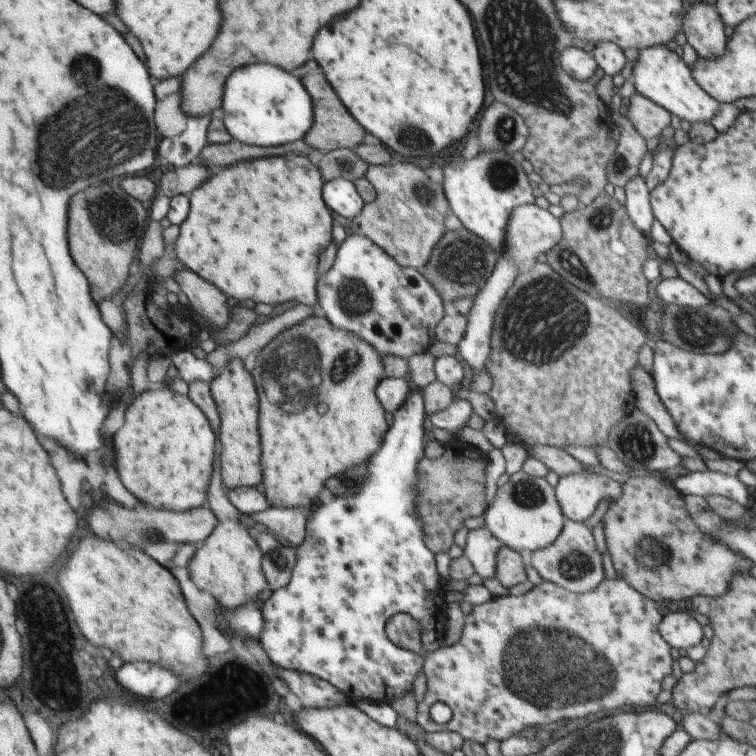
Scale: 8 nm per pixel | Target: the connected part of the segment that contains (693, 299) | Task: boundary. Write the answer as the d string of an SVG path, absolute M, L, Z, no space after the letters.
M681 277L662 278L656 288L656 294L658 294L665 306L676 305L679 307L704 308L711 301L701 291L684 281Z

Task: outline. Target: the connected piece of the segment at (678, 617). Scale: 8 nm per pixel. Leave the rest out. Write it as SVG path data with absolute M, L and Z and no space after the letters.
M688 610L670 612L659 624L662 638L676 650L688 650L702 642L702 626Z

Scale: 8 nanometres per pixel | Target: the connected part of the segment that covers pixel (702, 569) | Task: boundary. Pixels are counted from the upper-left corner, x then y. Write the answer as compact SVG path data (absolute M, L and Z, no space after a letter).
M642 472L628 478L621 485L622 496L615 501L610 500L602 522L606 546L620 579L626 580L634 590L657 603L692 599L696 595L714 598L728 592L732 578L738 572L743 572L740 562L744 556L736 554L724 544L712 542L712 538L708 538L708 534L704 534L686 512L681 493L670 482L666 482L663 475L652 476Z

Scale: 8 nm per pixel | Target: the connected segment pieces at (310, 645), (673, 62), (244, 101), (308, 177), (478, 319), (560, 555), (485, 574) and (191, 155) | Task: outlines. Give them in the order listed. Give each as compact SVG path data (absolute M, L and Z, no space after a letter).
M412 386L412 392L404 404L398 410L393 412L393 424L387 427L384 440L382 440L382 448L370 456L368 460L368 478L362 484L362 490L354 496L348 498L322 498L323 504L316 506L306 521L306 538L304 542L297 546L295 551L296 562L291 572L291 579L287 586L275 590L270 598L265 602L262 609L262 618L264 618L264 630L260 634L260 644L276 666L286 668L286 670L298 670L304 674L318 676L326 682L330 682L340 692L348 696L348 699L354 699L358 702L371 701L372 703L387 703L390 704L394 698L404 696L408 690L413 690L412 687L418 672L423 670L424 652L416 654L410 647L398 647L390 640L387 635L387 624L390 618L393 618L399 613L406 613L412 616L412 619L417 622L420 628L421 647L426 652L434 652L438 650L444 640L444 625L447 621L447 615L442 615L447 612L448 594L443 593L442 586L438 582L438 569L436 566L435 554L424 544L424 528L422 522L418 518L418 462L424 457L424 422L426 420L425 404L423 402L423 394L421 389Z
M667 44L662 46L650 46L640 50L639 57L633 68L633 82L637 93L663 106L670 114L676 114L678 118L694 122L710 123L714 114L720 112L718 100L714 100L710 94L706 94L696 80L692 78L691 68L674 52L668 49Z
M270 64L242 66L230 73L223 88L223 122L233 139L272 148L303 140L313 123L314 104L301 79Z
M274 156L274 158L260 158L260 160L250 160L250 162L240 162L240 164L230 164L226 166L226 168L220 168L216 169L214 171L210 172L210 180L204 184L200 184L196 190L193 190L189 196L190 201L190 212L188 216L186 217L186 220L184 222L181 222L179 224L179 235L177 237L177 240L174 245L174 251L176 252L176 256L178 257L178 260L182 262L182 264L186 265L191 271L194 271L198 276L201 276L204 278L204 280L208 280L210 284L214 284L218 290L222 290L224 294L226 294L227 298L234 298L234 300L254 300L254 302L264 302L264 304L273 304L274 307L277 304L281 304L285 307L285 305L293 305L293 304L305 304L306 306L313 306L317 308L317 315L319 315L319 309L318 309L318 302L317 302L317 279L318 279L318 257L320 256L321 252L324 252L325 248L328 247L328 245L332 242L332 222L334 214L331 212L329 208L326 208L326 203L324 200L322 200L322 192L324 191L325 181L322 178L322 175L320 174L320 170L316 167L311 167L307 160L304 159L303 156Z
M526 204L510 210L508 228L506 228L506 244L500 250L500 254L497 254L496 266L490 278L487 278L486 284L473 298L473 305L467 314L466 332L457 345L462 360L472 368L473 374L478 374L486 368L491 352L491 336L496 310L502 304L506 292L514 286L520 266L527 269L534 265L537 262L536 258L540 254L547 254L555 244L558 244L559 240L562 240L562 225L559 218L553 216L548 209L542 209L536 204Z
M565 519L562 532L550 546L532 553L532 566L544 581L575 593L592 591L605 579L602 556L596 548L592 531L581 521L570 519Z
M486 524L468 532L463 555L470 560L475 572L483 580L496 576L496 554L502 546L501 542L488 530Z
M211 115L187 116L186 128L178 136L160 139L158 156L168 160L174 168L186 168L196 163L208 143L207 130L211 120Z

